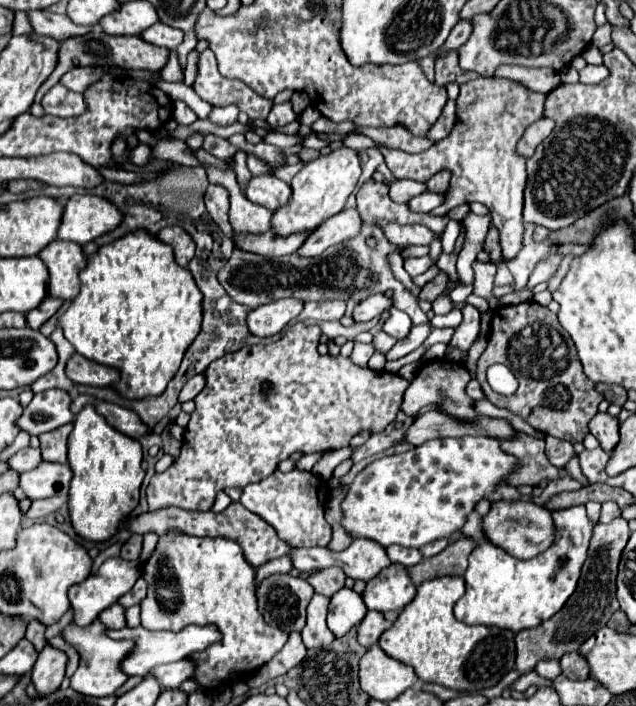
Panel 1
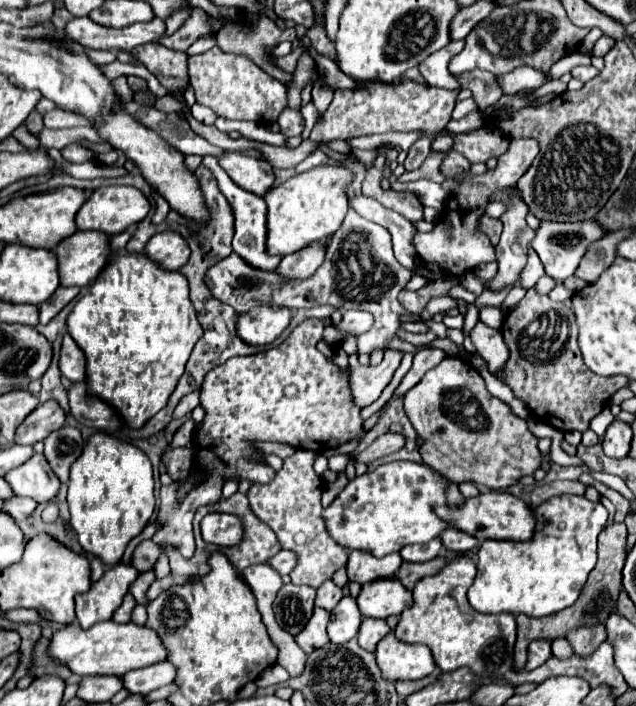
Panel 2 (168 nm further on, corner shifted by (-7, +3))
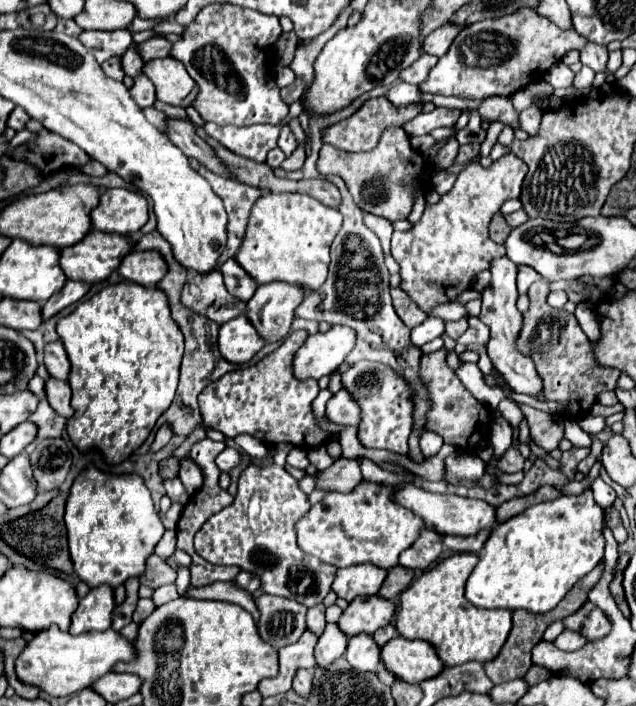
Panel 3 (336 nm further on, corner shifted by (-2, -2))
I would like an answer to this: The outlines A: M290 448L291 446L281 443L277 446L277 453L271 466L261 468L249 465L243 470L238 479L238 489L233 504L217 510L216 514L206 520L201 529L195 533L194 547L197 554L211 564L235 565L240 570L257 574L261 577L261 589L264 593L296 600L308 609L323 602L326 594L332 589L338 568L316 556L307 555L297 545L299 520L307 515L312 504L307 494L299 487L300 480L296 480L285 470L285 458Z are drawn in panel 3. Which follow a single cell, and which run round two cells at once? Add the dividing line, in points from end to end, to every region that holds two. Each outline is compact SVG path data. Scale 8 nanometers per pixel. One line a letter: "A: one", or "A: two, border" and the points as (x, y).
A: one

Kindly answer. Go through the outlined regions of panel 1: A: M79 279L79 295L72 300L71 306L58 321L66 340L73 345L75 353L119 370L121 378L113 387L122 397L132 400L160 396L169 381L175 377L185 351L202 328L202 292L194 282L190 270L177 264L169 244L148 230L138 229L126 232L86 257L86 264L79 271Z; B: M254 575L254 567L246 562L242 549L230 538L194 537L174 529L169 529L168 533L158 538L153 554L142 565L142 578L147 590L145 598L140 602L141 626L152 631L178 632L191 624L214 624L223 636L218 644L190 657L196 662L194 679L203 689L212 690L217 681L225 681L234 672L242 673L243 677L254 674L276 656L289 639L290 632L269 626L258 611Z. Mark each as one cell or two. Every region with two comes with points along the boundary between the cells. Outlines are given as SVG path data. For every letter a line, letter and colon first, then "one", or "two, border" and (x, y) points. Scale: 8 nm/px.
A: one
B: one

